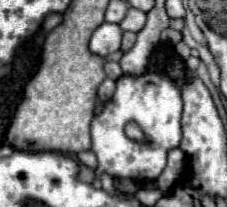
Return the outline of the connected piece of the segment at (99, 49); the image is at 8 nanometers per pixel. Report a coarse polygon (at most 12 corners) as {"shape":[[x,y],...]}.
{"shape":[[102,23],[92,33],[90,51],[108,57],[120,49],[120,25]]}

